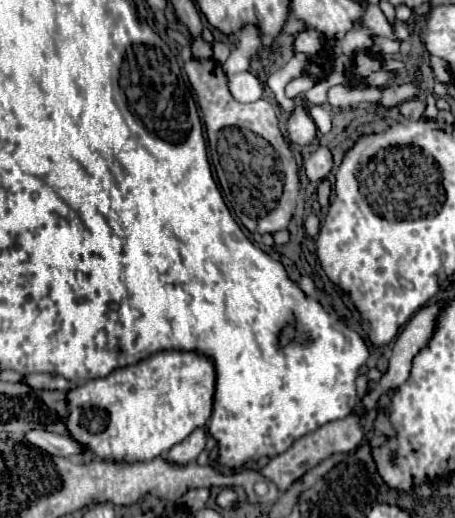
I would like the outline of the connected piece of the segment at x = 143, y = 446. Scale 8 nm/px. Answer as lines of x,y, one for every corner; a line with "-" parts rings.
161,351
161,353
155,353
155,355
143,359
143,361
135,363
135,365
115,369
115,371
111,371
107,377
91,379
91,381
79,385
77,389
69,389
69,391
67,391
69,421
65,421
65,427
69,429
69,435
71,435
79,445
85,445
85,449
89,449
89,457
109,457
109,461
151,461
153,457
165,455
173,445
181,443
193,429
205,427
207,419
211,417
211,409
213,409
213,391
215,391
215,367
213,367
211,359
207,359
205,355
187,353
187,351

